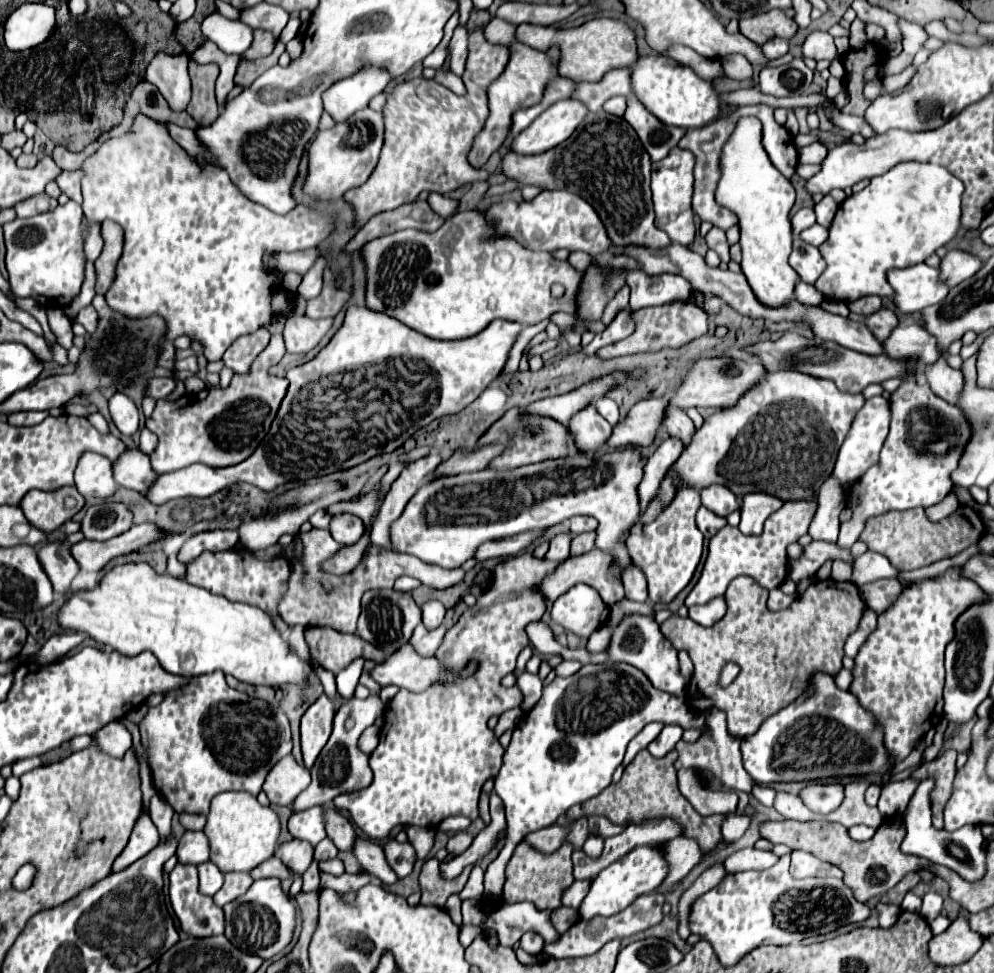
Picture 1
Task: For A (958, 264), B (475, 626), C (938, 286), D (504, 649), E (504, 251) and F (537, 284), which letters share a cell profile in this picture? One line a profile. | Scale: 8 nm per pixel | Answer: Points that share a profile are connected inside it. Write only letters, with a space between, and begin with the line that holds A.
A
B D
C
E F

